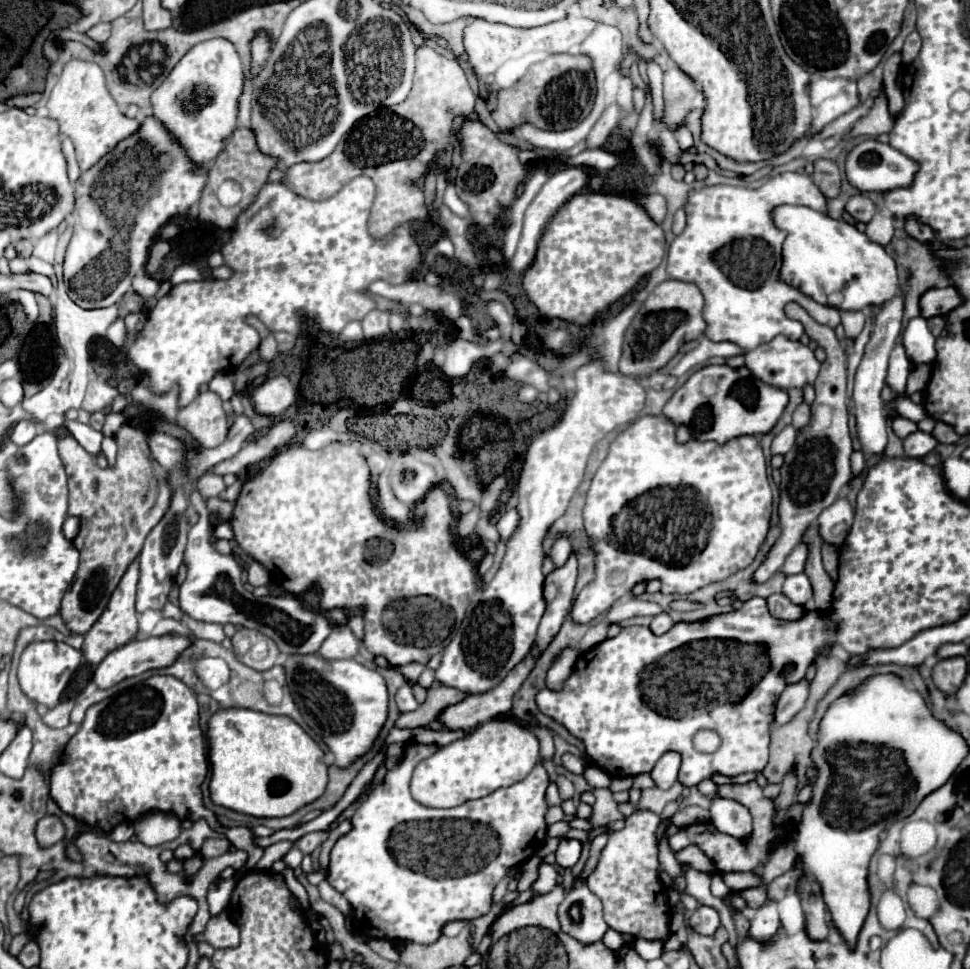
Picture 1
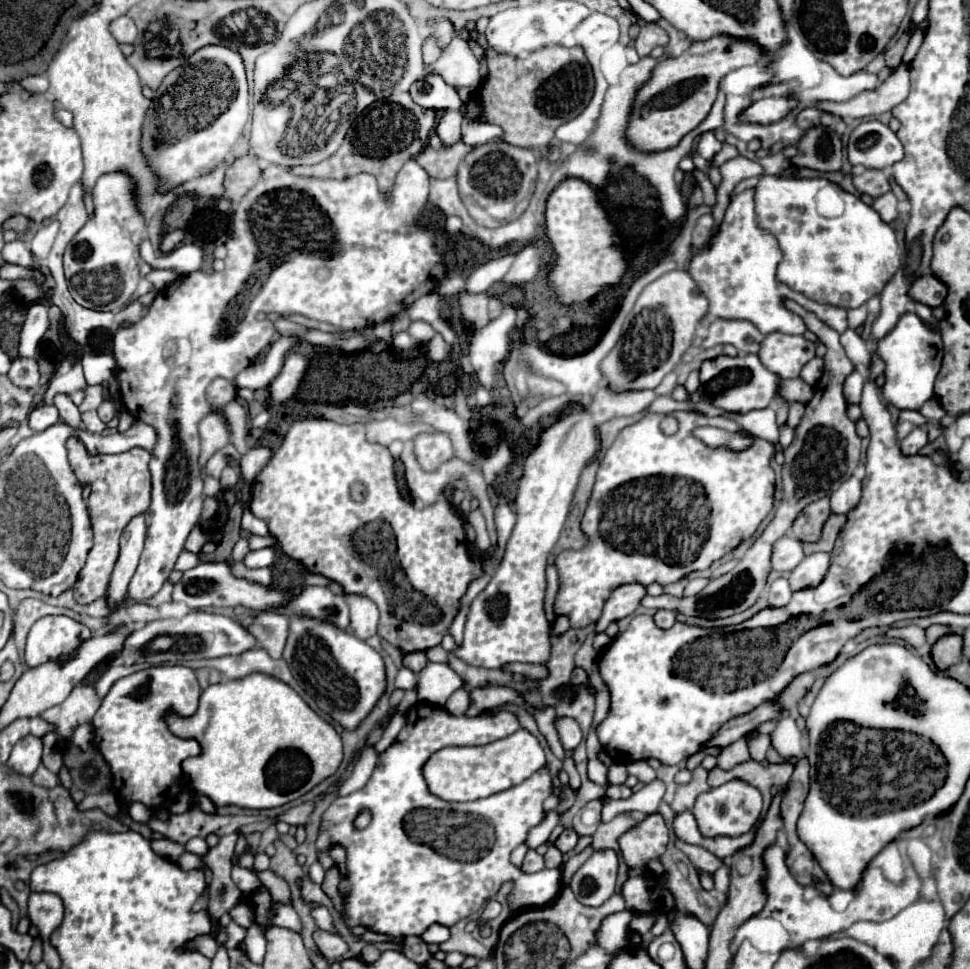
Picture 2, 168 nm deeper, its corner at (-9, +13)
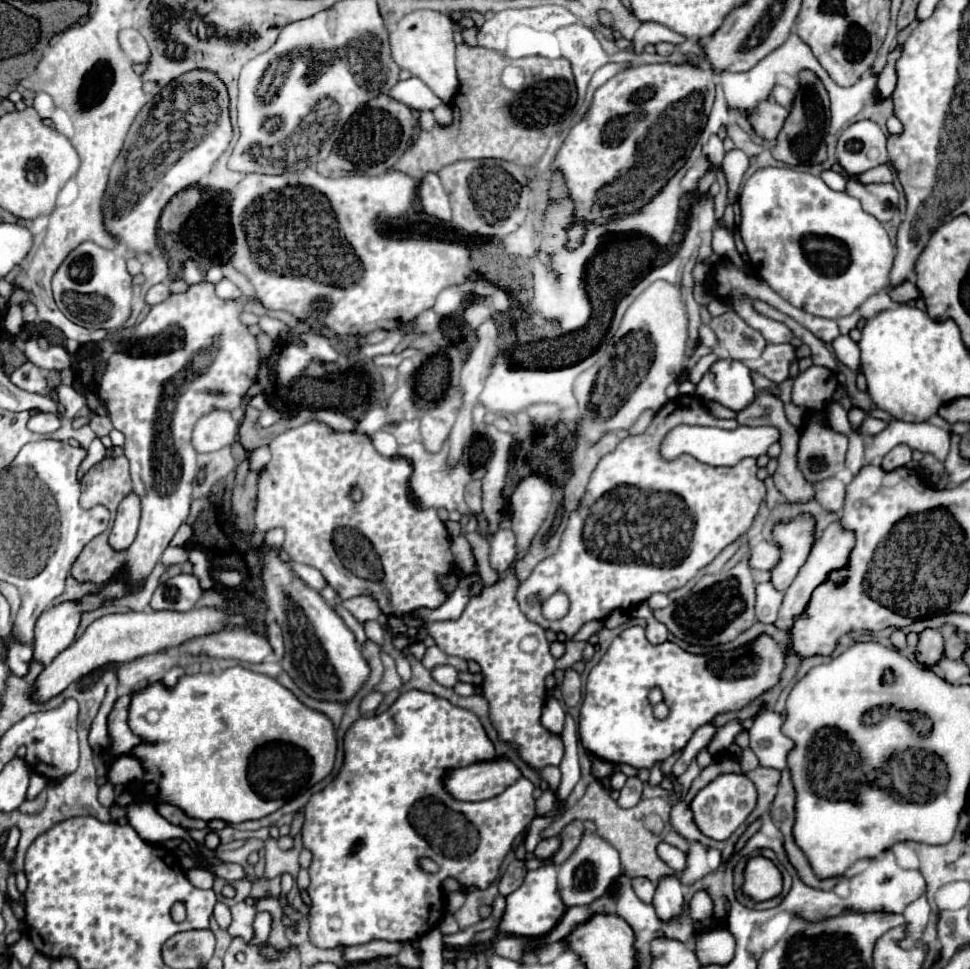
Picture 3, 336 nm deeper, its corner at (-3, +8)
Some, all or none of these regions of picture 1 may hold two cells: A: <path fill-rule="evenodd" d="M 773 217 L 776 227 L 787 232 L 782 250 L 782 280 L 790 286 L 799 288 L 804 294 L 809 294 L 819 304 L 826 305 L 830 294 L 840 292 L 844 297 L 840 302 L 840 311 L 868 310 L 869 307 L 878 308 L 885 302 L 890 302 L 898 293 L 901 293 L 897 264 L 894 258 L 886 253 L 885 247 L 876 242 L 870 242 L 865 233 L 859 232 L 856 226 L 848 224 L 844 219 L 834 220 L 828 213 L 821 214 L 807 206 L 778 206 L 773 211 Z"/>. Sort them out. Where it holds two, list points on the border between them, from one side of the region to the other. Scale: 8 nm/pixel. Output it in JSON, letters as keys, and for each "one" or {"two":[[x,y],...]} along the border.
{"A":"one"}

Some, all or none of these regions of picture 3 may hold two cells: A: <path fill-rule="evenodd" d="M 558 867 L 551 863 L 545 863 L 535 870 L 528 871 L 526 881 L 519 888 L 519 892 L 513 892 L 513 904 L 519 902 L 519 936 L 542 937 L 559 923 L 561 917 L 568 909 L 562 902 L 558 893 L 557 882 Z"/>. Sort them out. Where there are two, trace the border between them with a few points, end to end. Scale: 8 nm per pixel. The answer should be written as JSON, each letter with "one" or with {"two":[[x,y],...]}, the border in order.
{"A":"one"}

